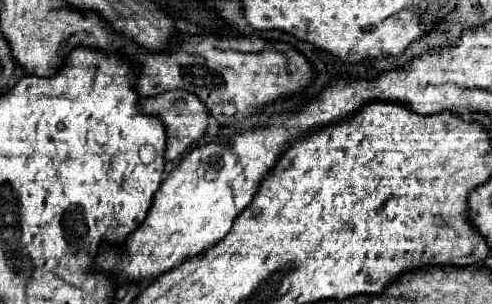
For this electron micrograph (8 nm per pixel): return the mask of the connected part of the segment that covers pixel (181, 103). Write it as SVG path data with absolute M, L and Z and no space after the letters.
M175 89L175 91L167 91L161 93L157 97L149 97L149 99L141 99L139 101L141 111L149 113L149 115L159 115L165 129L167 129L167 147L165 147L165 159L173 161L177 157L181 157L187 149L191 149L191 145L195 145L201 135L207 131L207 121L209 121L209 111L205 109L205 105L193 97L191 93L185 93L185 89Z

